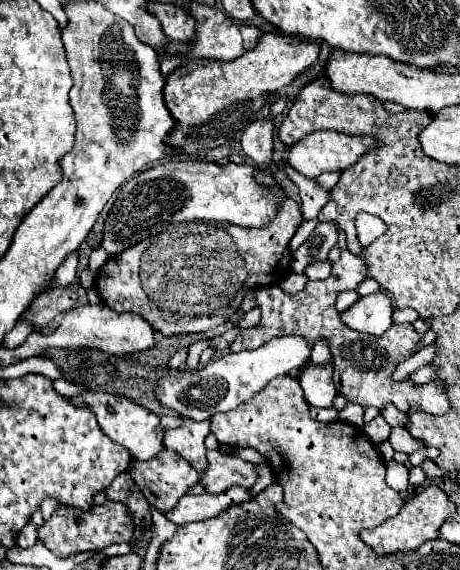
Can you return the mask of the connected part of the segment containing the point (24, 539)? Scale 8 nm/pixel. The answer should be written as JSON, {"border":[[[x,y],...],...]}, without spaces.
{"border":[[[29,521],[19,533],[17,533],[17,545],[21,545],[23,549],[33,547],[37,543],[37,527]]]}

